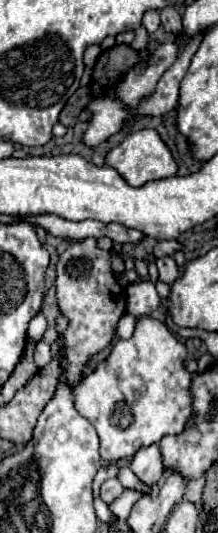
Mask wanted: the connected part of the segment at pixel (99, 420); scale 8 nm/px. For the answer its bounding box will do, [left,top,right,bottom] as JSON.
[72,316,192,462]

